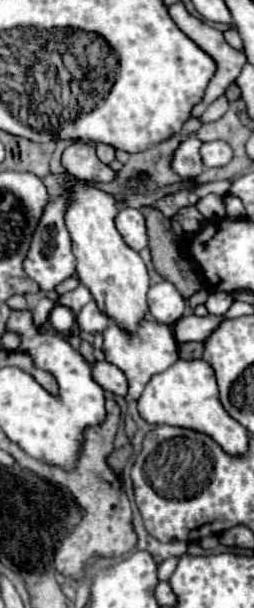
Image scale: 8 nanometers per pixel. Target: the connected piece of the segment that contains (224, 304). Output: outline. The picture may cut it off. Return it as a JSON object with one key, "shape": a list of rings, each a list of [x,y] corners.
{"shape":[[[212,291],[208,301],[206,301],[206,309],[210,315],[224,315],[224,311],[228,311],[228,307],[232,305],[232,295],[224,293],[224,291]]]}

